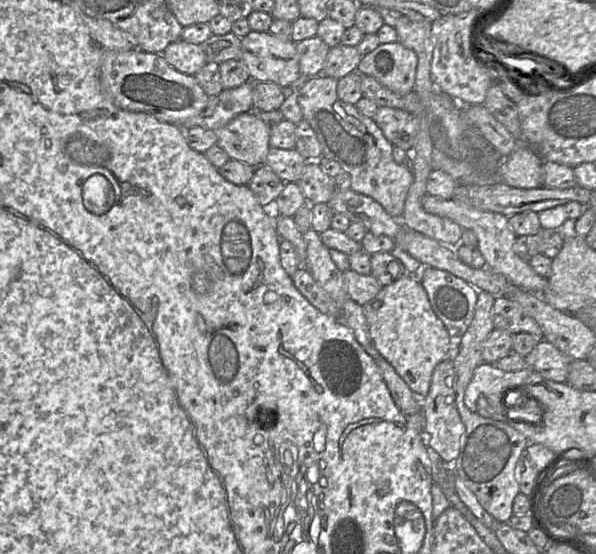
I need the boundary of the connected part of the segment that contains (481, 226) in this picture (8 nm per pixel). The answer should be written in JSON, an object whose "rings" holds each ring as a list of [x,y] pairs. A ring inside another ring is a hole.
{"rings":[[[425,194],[421,202],[424,210],[428,213],[448,218],[459,224],[463,229],[472,230],[477,236],[478,249],[488,268],[504,275],[511,284],[524,291],[543,294],[547,286],[547,279],[538,275],[528,261],[522,260],[515,253],[514,244],[517,236],[508,223],[508,217],[500,213],[478,210],[454,199],[442,199],[430,194]]]}

